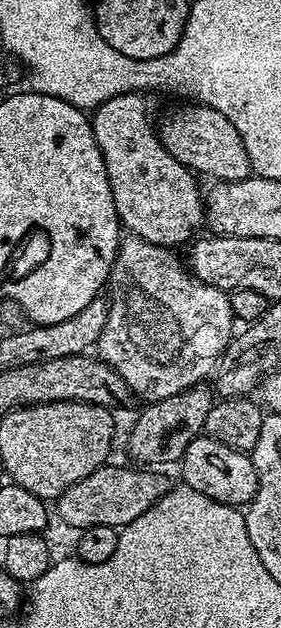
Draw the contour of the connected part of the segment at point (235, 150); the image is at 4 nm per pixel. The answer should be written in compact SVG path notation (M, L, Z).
M202 104L190 105L174 112L159 126L161 143L172 157L192 171L212 176L219 182L242 180L251 175L248 151L236 127L222 113Z

